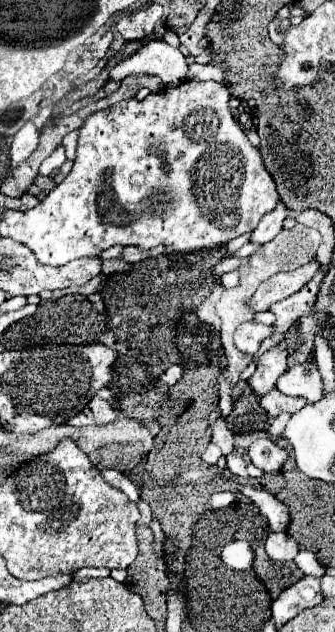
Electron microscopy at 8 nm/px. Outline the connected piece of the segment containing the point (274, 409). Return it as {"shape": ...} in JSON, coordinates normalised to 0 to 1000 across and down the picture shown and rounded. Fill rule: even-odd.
{"shape":[[[815,612],[791,628],[779,628],[779,644],[803,653],[803,660],[827,660],[833,653],[881,653],[910,641],[904,628],[863,628]]]}

